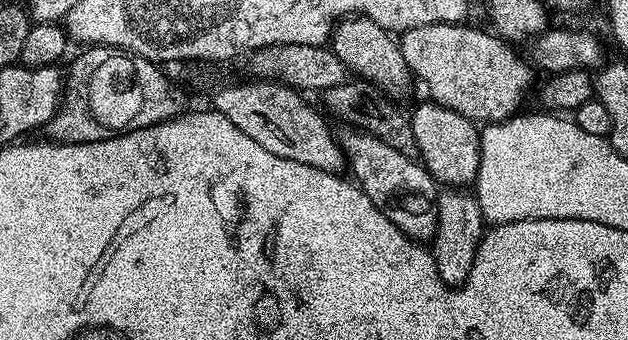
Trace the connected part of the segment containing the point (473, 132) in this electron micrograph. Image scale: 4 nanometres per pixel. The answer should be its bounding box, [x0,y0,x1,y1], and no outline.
[410,101,480,185]

